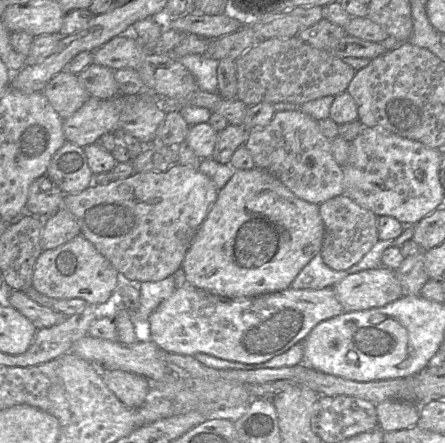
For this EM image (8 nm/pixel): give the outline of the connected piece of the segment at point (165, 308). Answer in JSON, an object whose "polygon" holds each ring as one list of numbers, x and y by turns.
{"polygon":[[185,284,163,301,149,318,150,339,162,350,194,356,205,353,245,364,264,363,298,342,320,322,344,313,332,288,288,288,254,297,227,299]]}

